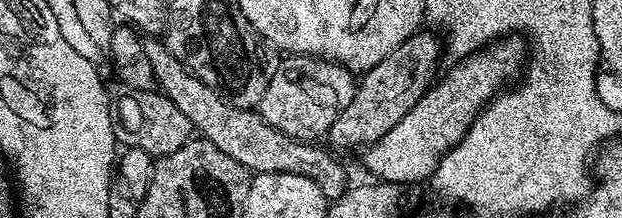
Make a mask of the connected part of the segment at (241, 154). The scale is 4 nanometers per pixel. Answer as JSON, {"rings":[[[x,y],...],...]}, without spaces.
{"rings":[[[146,38],[143,43],[158,88],[185,117],[189,117],[192,128],[202,138],[217,145],[223,153],[233,157],[237,163],[253,173],[289,172],[309,177],[329,201],[339,199],[347,192],[347,171],[331,155],[333,153],[328,148],[325,150],[317,147],[318,144],[293,139],[269,125],[256,110],[233,106],[230,100],[181,65],[162,40]]]}

